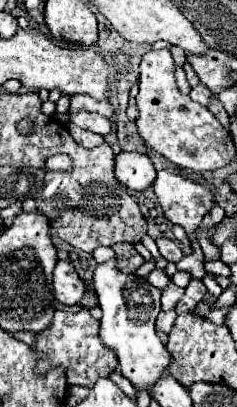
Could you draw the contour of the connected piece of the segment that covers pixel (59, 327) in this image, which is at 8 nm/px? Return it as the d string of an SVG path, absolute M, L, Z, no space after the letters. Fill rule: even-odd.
M82 309L78 313L56 311L52 325L36 335L38 341L34 349L40 355L38 373L46 373L46 369L50 369L52 365L62 365L66 369L68 385L86 385L86 387L94 387L94 383L100 377L108 377L110 371L118 367L118 359L106 345L100 343L98 325L100 323L88 313L88 309Z

